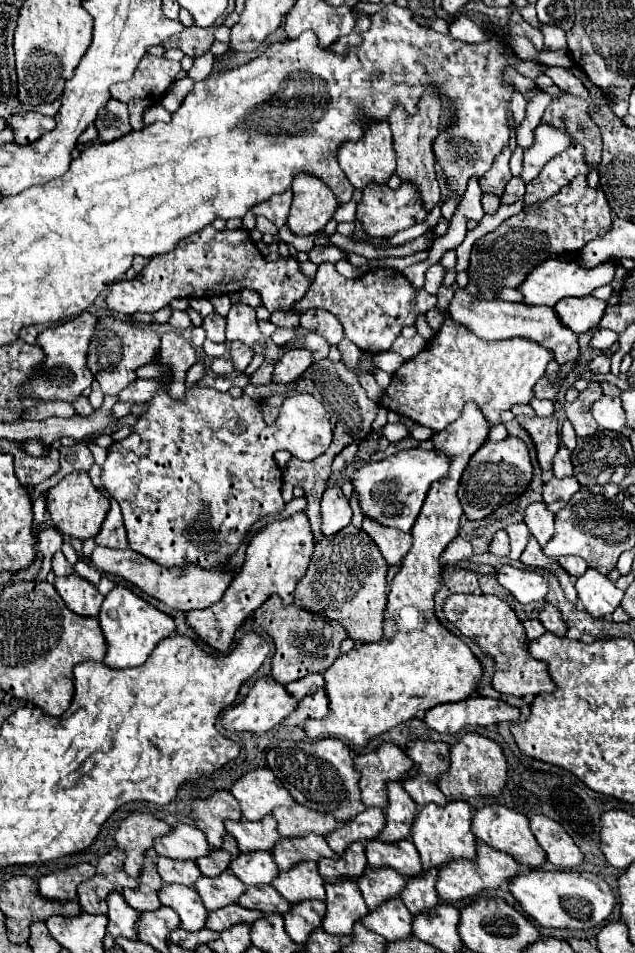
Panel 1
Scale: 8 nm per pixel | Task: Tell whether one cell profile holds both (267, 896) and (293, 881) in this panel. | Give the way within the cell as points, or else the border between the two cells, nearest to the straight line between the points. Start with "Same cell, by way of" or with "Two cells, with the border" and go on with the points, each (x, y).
Two cells, with the border (272, 885), (292, 906)

